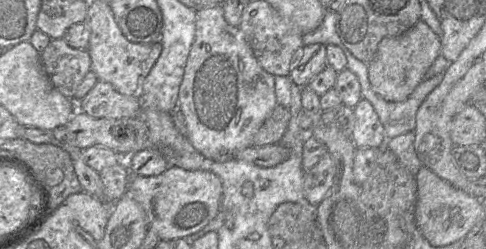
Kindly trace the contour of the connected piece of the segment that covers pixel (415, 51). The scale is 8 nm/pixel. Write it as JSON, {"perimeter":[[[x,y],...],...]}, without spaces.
{"perimeter":[[[423,21],[397,37],[381,40],[373,59],[368,64],[368,78],[372,90],[388,102],[401,102],[423,81],[435,59],[441,54],[441,40]]]}

